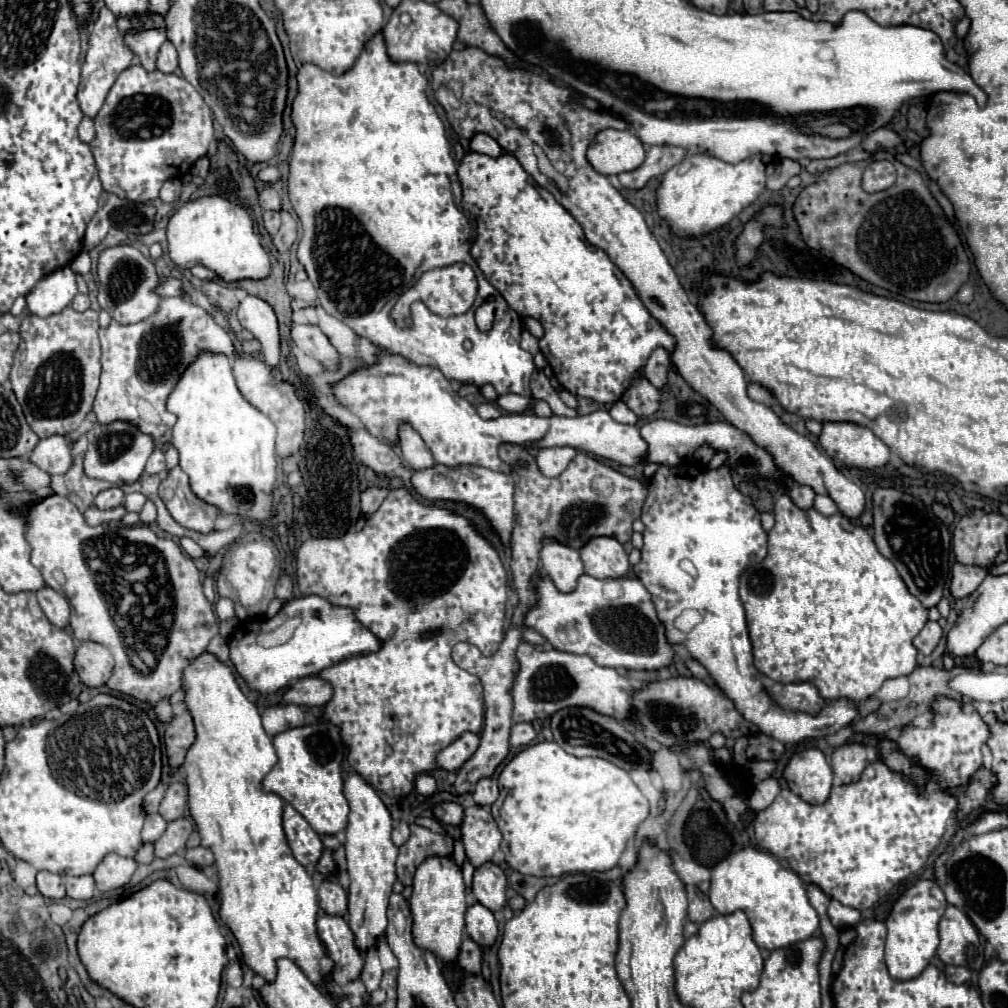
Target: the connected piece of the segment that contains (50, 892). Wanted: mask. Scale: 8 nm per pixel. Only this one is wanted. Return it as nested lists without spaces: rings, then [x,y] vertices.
[[[38,872],[38,878],[36,878],[36,886],[40,890],[42,896],[46,898],[52,898],[52,900],[60,900],[66,896],[64,892],[64,880],[62,876],[58,874],[52,874],[52,872]]]

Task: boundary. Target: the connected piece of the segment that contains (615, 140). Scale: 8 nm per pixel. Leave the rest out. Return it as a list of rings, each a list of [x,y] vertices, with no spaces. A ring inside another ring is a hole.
[[[602,130],[588,148],[590,164],[604,176],[634,170],[644,158],[644,146],[630,130]]]

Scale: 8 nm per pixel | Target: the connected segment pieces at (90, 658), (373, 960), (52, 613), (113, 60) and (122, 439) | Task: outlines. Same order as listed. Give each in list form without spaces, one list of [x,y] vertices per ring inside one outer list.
[[[82,642],[74,658],[74,668],[80,674],[82,684],[86,684],[88,688],[100,688],[112,676],[114,658],[102,644]]]
[[[376,946],[368,948],[366,964],[364,964],[364,970],[362,970],[360,978],[366,984],[368,992],[374,992],[378,988],[380,978],[382,978],[382,966],[380,966],[380,960],[378,960],[378,948]]]
[[[44,586],[36,592],[36,598],[38,598],[38,604],[40,608],[44,610],[44,614],[48,616],[48,620],[52,624],[56,624],[58,628],[64,628],[68,624],[68,618],[70,618],[70,606],[66,602],[66,598],[52,590],[50,586]]]
[[[104,6],[98,14],[98,20],[92,26],[92,34],[90,34],[90,48],[86,54],[86,60],[82,64],[82,78],[80,78],[80,90],[78,90],[78,102],[80,102],[80,110],[84,112],[84,116],[96,118],[98,110],[102,108],[108,90],[112,88],[112,84],[116,82],[118,74],[130,66],[132,62],[132,50],[124,44],[122,34],[116,26],[116,16]]]
[[[112,422],[112,424],[94,424],[94,428],[86,434],[88,438],[88,452],[84,458],[84,470],[90,478],[108,480],[116,486],[134,484],[140,474],[144,472],[144,464],[154,450],[154,442],[150,436],[142,434],[136,426],[126,422]]]

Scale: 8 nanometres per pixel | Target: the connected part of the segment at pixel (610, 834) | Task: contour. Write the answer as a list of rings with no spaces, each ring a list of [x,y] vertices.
[[[544,740],[516,754],[506,764],[500,780],[502,786],[510,786],[496,816],[504,836],[502,852],[506,862],[520,874],[562,876],[570,872],[606,872],[618,864],[626,842],[650,814],[648,798],[638,790],[626,770],[602,758],[570,756],[556,742]]]

